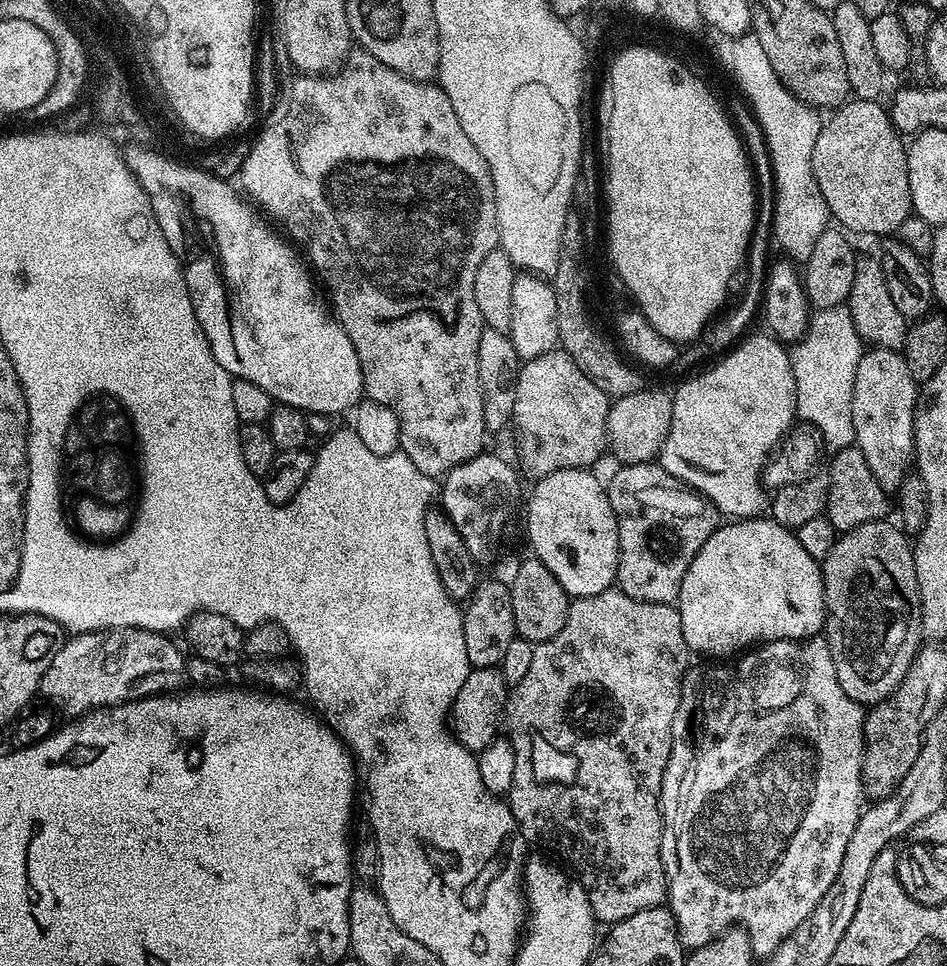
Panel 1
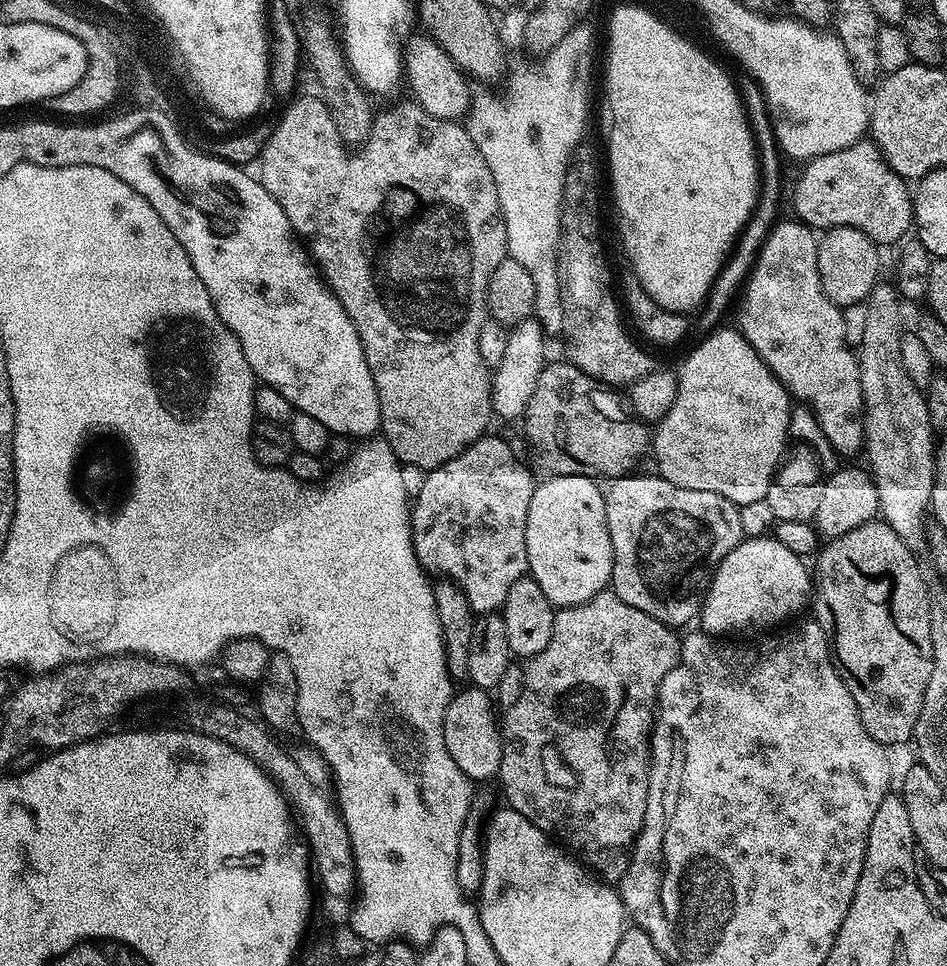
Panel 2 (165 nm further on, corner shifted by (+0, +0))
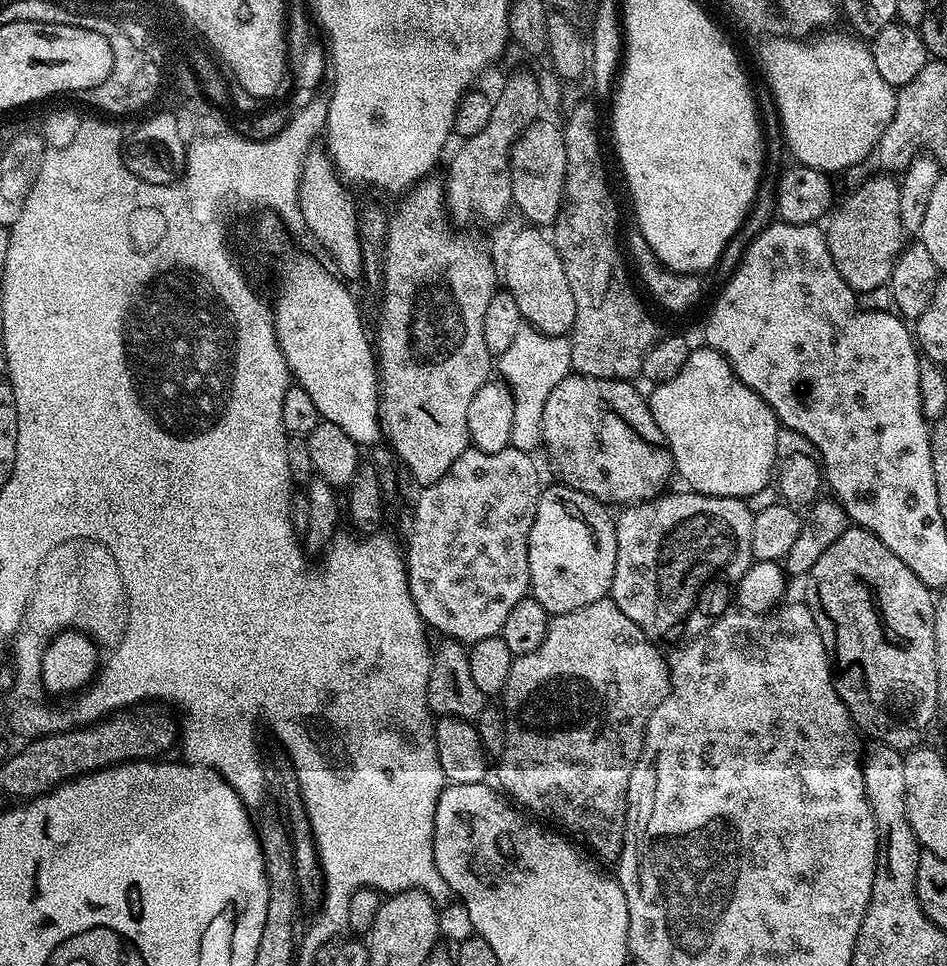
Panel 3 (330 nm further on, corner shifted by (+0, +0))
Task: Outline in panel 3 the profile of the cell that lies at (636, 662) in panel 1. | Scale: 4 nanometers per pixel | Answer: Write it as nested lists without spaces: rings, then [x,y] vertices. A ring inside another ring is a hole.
[[[611,598],[595,600],[573,612],[553,615],[548,622],[546,638],[542,638],[542,646],[538,646],[538,650],[530,650],[530,654],[522,654],[513,659],[510,666],[510,678],[506,678],[506,686],[502,693],[502,701],[504,700],[502,711],[506,722],[506,750],[498,758],[501,784],[499,787],[525,813],[531,814],[537,821],[559,830],[565,837],[575,841],[577,845],[585,844],[590,851],[597,852],[602,859],[610,860],[610,862],[616,862],[623,850],[624,827],[627,822],[628,787],[634,766],[638,762],[639,755],[642,754],[643,742],[648,736],[648,720],[652,716],[652,711],[666,698],[670,687],[669,661],[667,659],[664,661],[663,654],[652,644],[655,644],[653,637],[646,635],[634,622],[630,622],[630,618],[626,618],[626,614],[622,614],[622,610]]]

